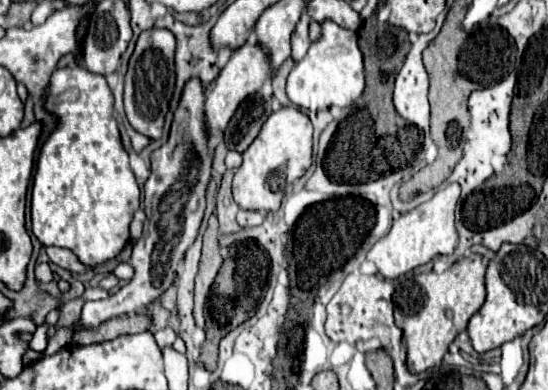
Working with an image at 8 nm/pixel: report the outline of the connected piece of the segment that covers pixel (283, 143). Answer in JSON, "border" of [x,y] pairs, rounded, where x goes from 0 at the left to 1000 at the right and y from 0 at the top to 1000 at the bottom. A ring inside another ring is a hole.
{"border":[[[513,274],[509,285],[495,290],[491,305],[484,310],[476,341],[465,351],[465,362],[443,392],[443,418],[440,418],[440,428],[429,444],[429,459],[425,459],[425,510],[429,510],[429,521],[440,536],[451,536],[451,541],[476,541],[476,546],[505,541],[509,526],[513,526],[516,490],[498,490],[498,449],[502,444],[516,444],[520,449],[520,469],[524,469],[524,454],[535,454],[535,464],[546,459],[568,423],[568,372],[571,372],[568,351],[571,351],[571,321],[568,321],[564,300],[557,290],[549,290],[546,279]]]}

